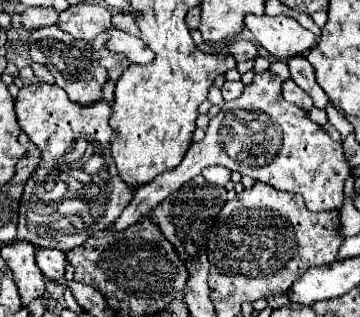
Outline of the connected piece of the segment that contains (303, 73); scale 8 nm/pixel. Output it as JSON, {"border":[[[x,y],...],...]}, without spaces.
{"border":[[[291,57],[287,61],[289,71],[291,71],[291,79],[305,91],[309,93],[309,97],[313,97],[313,107],[323,109],[329,105],[329,97],[325,97],[325,91],[319,87],[319,83],[315,81],[315,71],[311,67],[311,63],[305,57]]]}

